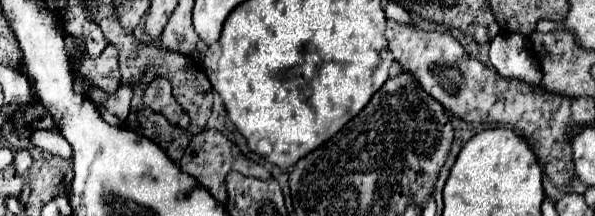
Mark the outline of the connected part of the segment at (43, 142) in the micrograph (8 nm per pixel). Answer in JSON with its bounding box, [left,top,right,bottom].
[31,130,71,158]

